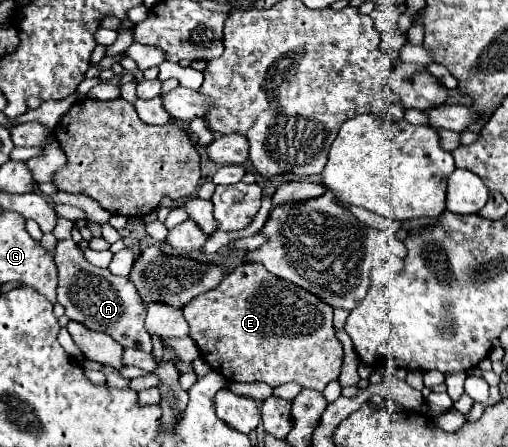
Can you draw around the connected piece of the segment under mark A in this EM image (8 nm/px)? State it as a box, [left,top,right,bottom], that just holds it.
[55,240,153,352]

